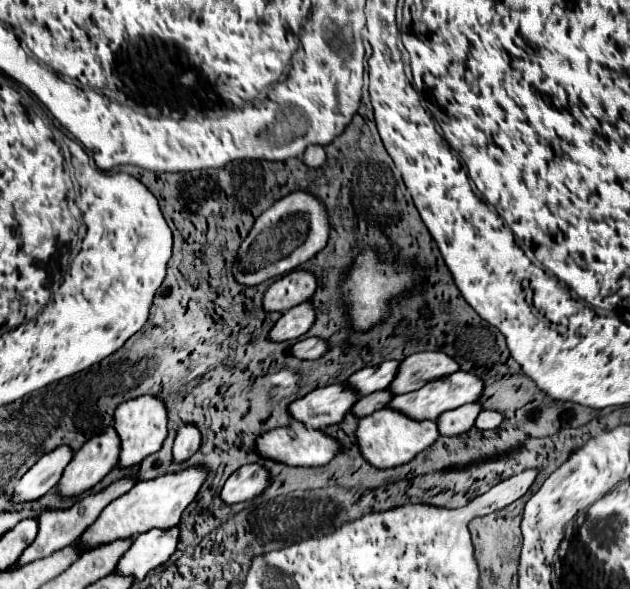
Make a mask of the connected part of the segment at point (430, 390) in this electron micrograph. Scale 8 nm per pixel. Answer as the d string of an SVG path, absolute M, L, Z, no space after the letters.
M457 371L453 375L447 375L447 377L441 377L437 381L429 381L427 385L423 385L421 389L413 391L413 393L405 393L405 395L397 395L389 407L391 409L397 409L405 415L409 415L411 419L437 419L441 413L449 411L449 409L455 409L455 407L461 407L461 405L467 405L467 403L475 403L481 399L485 391L485 383L481 377L473 375L473 373L467 373L467 371Z

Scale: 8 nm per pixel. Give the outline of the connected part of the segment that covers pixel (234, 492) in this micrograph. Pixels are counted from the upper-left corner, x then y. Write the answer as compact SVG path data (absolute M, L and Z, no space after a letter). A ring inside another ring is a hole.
M247 463L239 467L223 485L221 499L225 503L241 503L259 497L269 487L269 469L261 463Z

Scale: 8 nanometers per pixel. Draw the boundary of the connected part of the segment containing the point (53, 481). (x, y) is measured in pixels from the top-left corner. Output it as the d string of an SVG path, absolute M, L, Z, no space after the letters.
M59 445L53 451L45 453L19 481L19 485L13 491L13 501L35 501L39 497L43 497L51 487L55 487L65 471L65 467L69 465L69 461L73 459L73 449Z

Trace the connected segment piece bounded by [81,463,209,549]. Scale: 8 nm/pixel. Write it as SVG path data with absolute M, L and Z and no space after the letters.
M191 465L177 473L167 473L149 481L137 481L137 485L121 495L119 499L111 501L99 515L99 519L81 535L81 545L85 549L93 549L103 543L111 543L115 539L137 537L153 527L169 529L179 523L181 513L185 507L197 497L203 483L209 479L209 469L205 465Z

